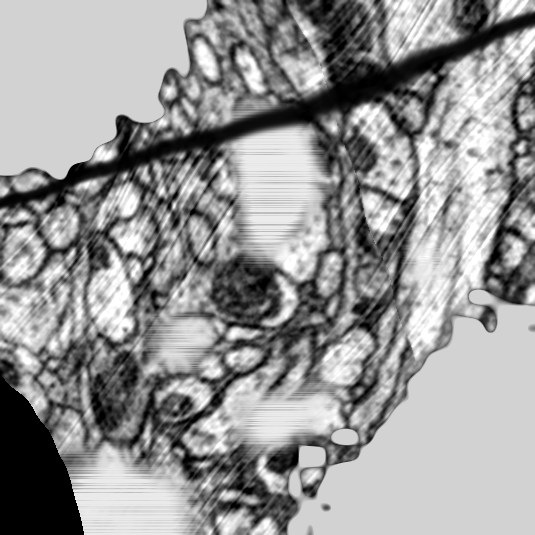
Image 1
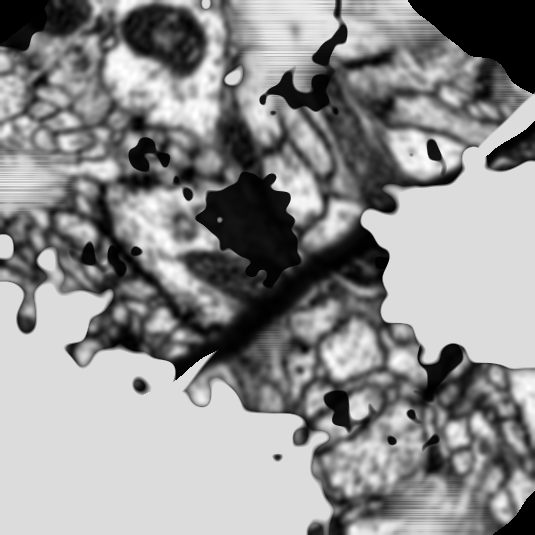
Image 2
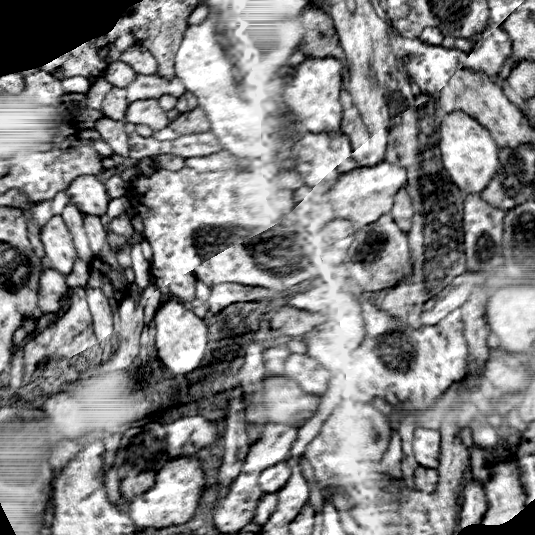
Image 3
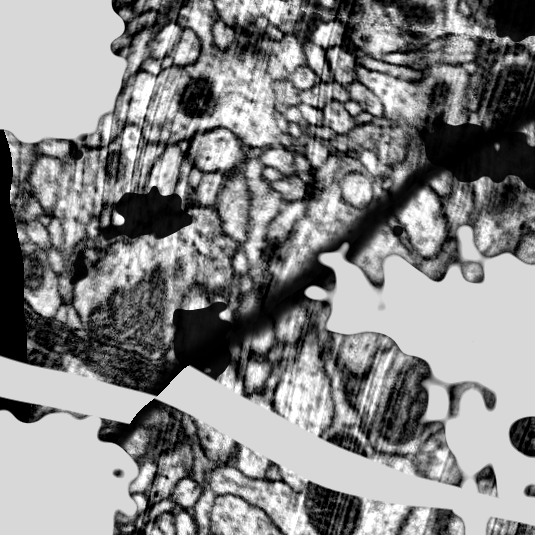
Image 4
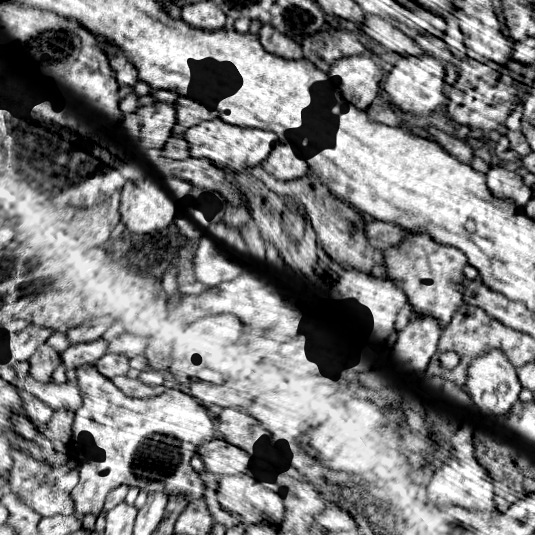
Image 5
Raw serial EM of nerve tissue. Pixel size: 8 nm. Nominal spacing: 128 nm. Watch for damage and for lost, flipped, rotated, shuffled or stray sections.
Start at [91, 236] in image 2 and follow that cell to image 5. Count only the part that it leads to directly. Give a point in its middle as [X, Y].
[222, 458]

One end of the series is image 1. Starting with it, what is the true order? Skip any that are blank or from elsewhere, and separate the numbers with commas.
1, 5, 4, 3, 2

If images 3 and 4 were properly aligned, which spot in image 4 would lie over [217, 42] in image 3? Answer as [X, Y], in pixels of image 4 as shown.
[413, 88]

